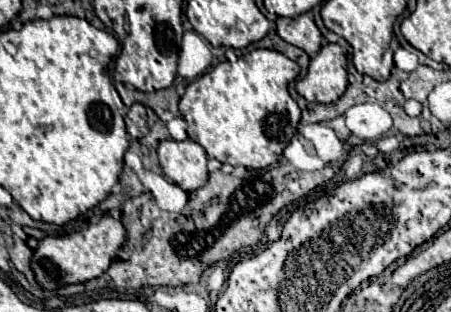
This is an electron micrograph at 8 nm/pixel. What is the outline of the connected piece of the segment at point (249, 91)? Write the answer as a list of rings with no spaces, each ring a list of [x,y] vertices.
[[[256,48],[250,54],[240,56],[238,62],[220,62],[192,84],[188,84],[186,94],[180,98],[180,112],[188,122],[188,136],[198,142],[210,158],[228,162],[232,166],[258,170],[276,164],[286,144],[296,134],[296,126],[300,122],[300,108],[288,92],[288,84],[298,76],[298,72],[300,66],[294,60],[268,48]]]

